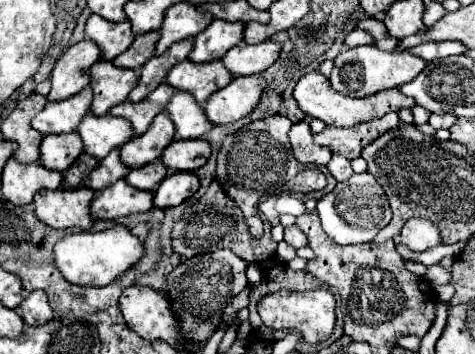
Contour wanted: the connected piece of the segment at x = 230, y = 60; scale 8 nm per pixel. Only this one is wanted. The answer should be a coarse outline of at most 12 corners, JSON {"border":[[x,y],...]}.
{"border":[[242,41],[222,57],[234,77],[266,71],[278,43]]}

